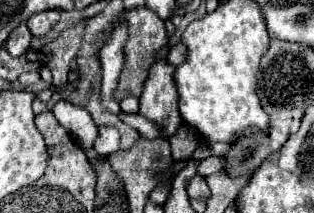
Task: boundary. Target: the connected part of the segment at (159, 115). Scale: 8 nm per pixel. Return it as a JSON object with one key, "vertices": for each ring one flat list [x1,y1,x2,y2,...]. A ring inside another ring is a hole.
{"vertices":[[157,61,149,69,145,89,139,97,139,113,155,123,163,139,169,139,181,125,177,109,177,91,173,87,173,69,163,61],[173,101,175,101,175,127,173,127]]}

